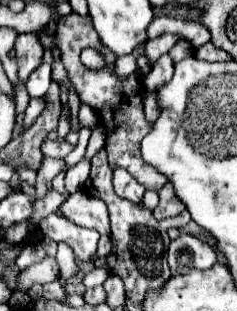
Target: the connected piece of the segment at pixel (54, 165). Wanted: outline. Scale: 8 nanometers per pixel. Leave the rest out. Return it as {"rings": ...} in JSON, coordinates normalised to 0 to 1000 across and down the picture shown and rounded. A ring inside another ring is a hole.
{"rings":[[[186,505],[156,556],[152,576],[152,640],[173,640],[198,617],[198,601],[224,576],[266,547],[270,514]]]}

